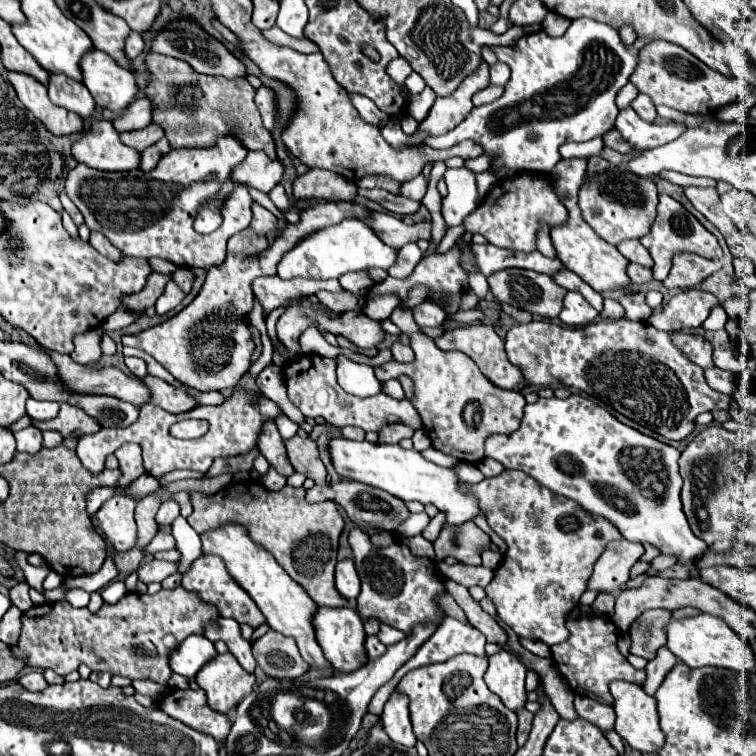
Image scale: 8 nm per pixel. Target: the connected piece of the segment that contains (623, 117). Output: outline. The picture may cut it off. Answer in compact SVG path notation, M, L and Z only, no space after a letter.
M626 107L618 113L616 129L632 147L646 151L678 139L686 131L686 125L684 123L664 123L664 125L646 123L632 111L632 107Z

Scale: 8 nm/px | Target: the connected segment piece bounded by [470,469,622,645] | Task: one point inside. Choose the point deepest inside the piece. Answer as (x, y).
(548, 565)

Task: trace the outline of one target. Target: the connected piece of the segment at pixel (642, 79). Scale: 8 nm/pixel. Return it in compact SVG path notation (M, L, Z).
M652 41L642 49L640 65L632 73L632 83L656 105L668 105L692 115L710 115L714 109L738 101L738 89L732 77L710 69L692 53L668 41Z

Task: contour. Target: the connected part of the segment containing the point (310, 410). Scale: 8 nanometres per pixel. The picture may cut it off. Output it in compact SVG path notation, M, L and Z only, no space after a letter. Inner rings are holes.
M304 355L298 361L286 363L284 375L286 375L286 387L290 391L290 401L304 413L304 417L324 417L326 423L338 429L354 425L364 431L378 431L380 427L398 421L414 429L422 427L420 423L416 425L416 409L408 399L398 401L384 393L362 399L346 393L336 381L336 359L326 359L320 355Z

